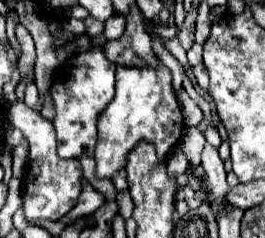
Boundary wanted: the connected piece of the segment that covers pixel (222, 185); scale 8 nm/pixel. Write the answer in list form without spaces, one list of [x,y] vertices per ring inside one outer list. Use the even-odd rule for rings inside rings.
[[[209,145],[209,147],[203,149],[201,165],[205,169],[205,175],[207,175],[207,181],[209,181],[209,187],[211,187],[213,195],[217,195],[217,199],[221,199],[221,195],[225,195],[225,191],[229,191],[229,185],[227,185],[227,179],[225,179],[223,161],[219,157],[217,147]]]

